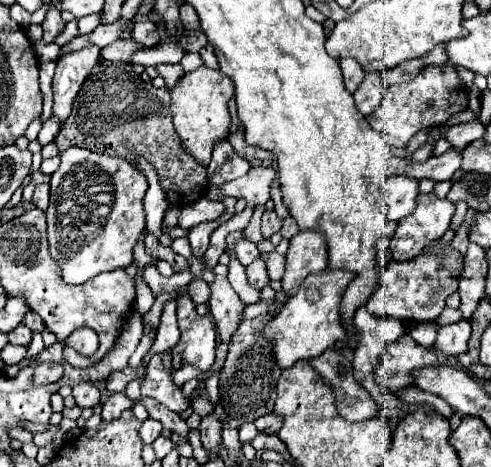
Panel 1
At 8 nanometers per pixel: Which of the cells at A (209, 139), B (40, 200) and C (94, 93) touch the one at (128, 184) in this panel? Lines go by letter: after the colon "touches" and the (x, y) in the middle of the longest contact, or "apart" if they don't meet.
A: apart
B: touches (49, 197)
C: touches (100, 153)

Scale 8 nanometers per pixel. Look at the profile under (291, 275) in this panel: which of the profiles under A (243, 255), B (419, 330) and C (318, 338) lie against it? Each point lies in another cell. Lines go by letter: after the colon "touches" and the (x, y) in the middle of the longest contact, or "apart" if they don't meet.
A: apart
B: apart
C: touches (304, 279)

